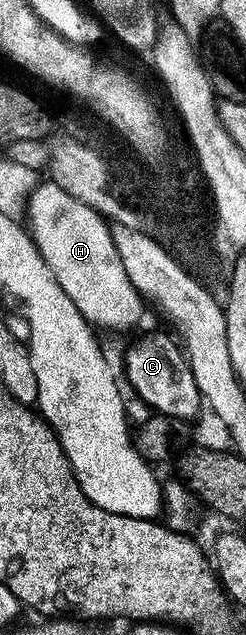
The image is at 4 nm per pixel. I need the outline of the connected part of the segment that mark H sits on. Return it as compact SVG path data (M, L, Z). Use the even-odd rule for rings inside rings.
M45 180L29 198L27 229L49 271L90 326L98 331L124 332L140 320L142 294L128 279L105 218L63 192L53 181Z

